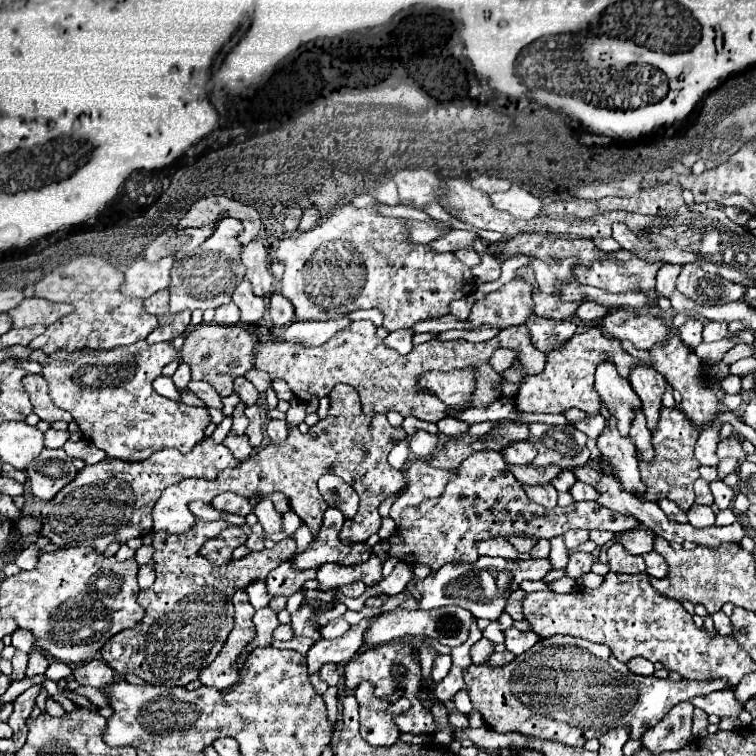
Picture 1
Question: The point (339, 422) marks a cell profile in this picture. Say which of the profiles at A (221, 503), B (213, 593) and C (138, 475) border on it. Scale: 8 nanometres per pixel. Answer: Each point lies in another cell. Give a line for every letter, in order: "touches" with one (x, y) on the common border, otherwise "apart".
A: touches (233, 493)
B: touches (175, 532)
C: touches (183, 480)

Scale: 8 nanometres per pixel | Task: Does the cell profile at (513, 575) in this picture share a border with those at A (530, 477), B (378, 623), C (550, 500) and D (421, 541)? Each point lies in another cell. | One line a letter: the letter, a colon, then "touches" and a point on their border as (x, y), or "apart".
A: apart
B: touches (449, 605)
C: apart
D: touches (455, 563)

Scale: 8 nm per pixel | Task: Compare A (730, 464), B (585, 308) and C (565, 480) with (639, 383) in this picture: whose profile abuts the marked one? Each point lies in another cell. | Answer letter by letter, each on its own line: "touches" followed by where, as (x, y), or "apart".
A: apart
B: apart
C: apart

